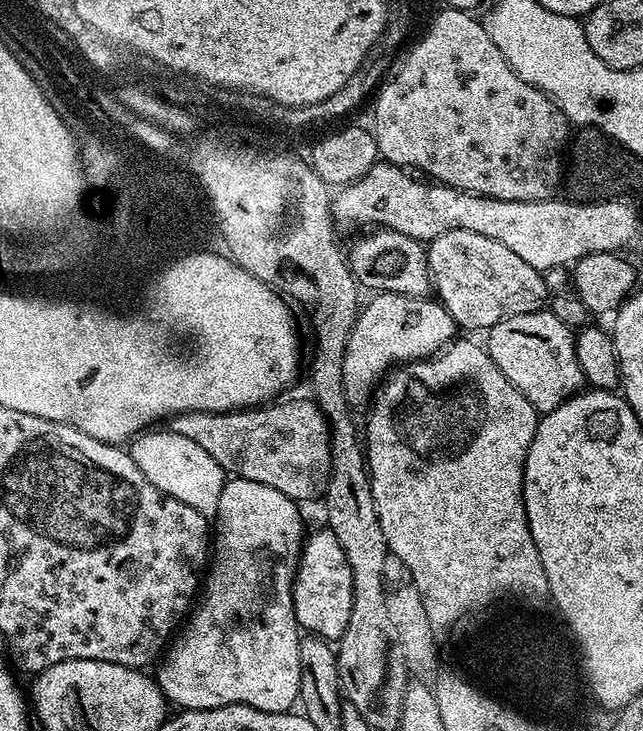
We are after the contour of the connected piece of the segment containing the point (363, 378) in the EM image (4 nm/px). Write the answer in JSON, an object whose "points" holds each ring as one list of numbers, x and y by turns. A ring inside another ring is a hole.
{"points":[[381,292,359,309,356,325,346,344,342,360,342,386,349,409,367,409,378,385,397,366,413,360,427,360,448,347,458,336,454,318,436,298]]}

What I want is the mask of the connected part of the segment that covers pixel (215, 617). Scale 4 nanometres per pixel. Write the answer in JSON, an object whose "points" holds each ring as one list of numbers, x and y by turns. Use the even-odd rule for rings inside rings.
{"points":[[231,477,225,481,222,492,218,498,218,506,214,513,212,524,212,545,210,548,210,559,204,576,204,581,193,610,189,613,185,624,175,635,173,642,169,645,158,674,156,681,163,693,165,699,179,709,213,709,214,706,230,704,252,705,258,710,267,710,270,713,287,712,293,709,293,706,299,701,300,684,301,684,301,662,300,662,300,641,302,634,299,624,296,621,294,608,292,585,294,575,300,559,300,551,306,539,304,532,304,522,299,512,299,505,292,499,288,498,282,492,260,484,252,480]]}

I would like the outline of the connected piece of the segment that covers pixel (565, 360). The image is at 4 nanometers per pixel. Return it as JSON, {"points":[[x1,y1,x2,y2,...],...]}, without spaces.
{"points":[[549,310,502,318,502,322,487,329,486,336,486,347,490,358,494,358,494,366,510,378,537,413,543,414,562,406,562,402,585,387,582,366,578,366,573,329,560,322]]}

